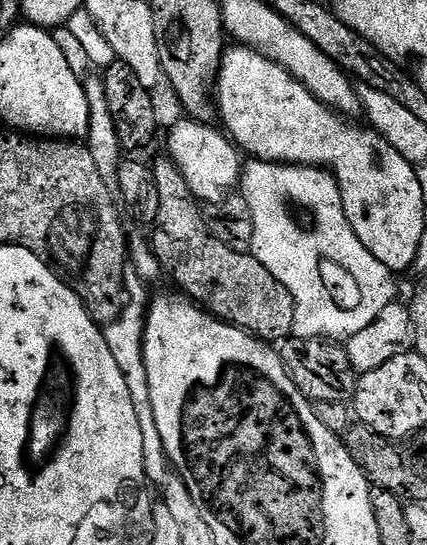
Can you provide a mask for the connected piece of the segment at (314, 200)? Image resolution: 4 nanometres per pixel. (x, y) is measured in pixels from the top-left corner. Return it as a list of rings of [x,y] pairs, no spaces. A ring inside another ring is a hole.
[[[248,159],[243,165],[241,173],[241,195],[245,198],[245,202],[249,206],[249,214],[253,214],[253,246],[250,255],[257,258],[257,262],[261,262],[261,266],[265,266],[265,270],[269,270],[269,274],[273,274],[273,278],[277,278],[277,282],[281,282],[281,286],[285,286],[285,290],[289,290],[289,294],[293,294],[293,302],[295,303],[295,317],[293,318],[293,336],[297,340],[318,340],[320,338],[330,338],[335,342],[346,341],[347,337],[358,334],[359,331],[365,330],[365,326],[369,326],[369,322],[373,322],[377,318],[377,314],[381,314],[381,310],[385,310],[385,306],[389,306],[396,299],[395,296],[395,280],[396,277],[381,262],[377,262],[377,258],[373,258],[373,254],[369,254],[369,250],[365,250],[365,246],[361,246],[357,234],[353,234],[353,226],[349,226],[349,218],[345,218],[345,206],[341,202],[341,190],[337,186],[334,175],[327,168],[309,168],[305,164],[273,164],[269,160]],[[292,200],[299,208],[304,208],[309,215],[315,219],[315,232],[303,232],[303,228],[297,221],[291,217],[291,208],[287,203]],[[324,256],[327,260],[335,260],[335,264],[339,268],[344,268],[353,279],[359,283],[359,288],[363,291],[363,297],[359,300],[355,312],[351,308],[342,308],[333,297],[327,293],[327,284],[319,277],[319,259]]]

